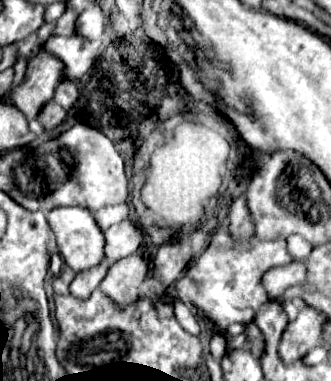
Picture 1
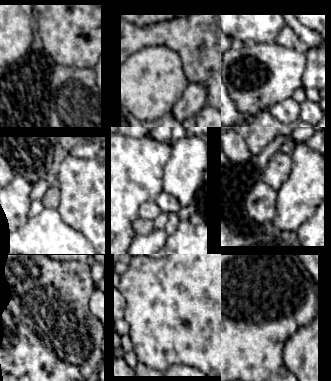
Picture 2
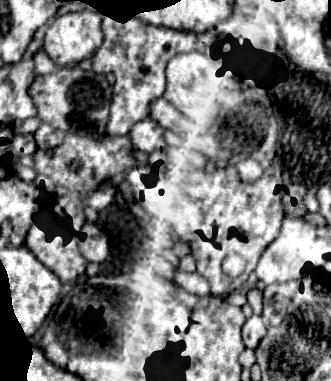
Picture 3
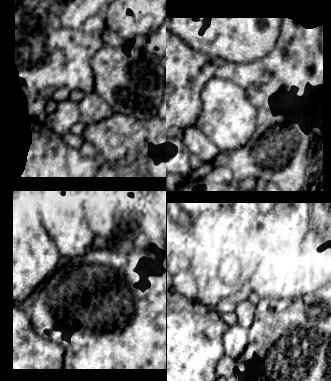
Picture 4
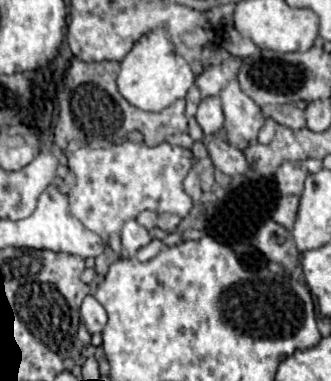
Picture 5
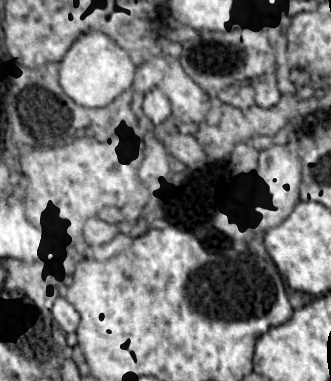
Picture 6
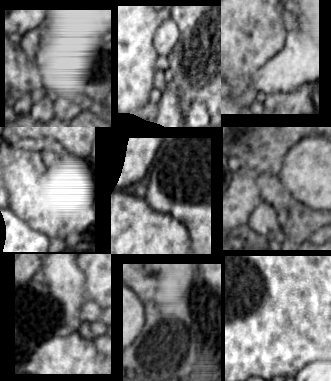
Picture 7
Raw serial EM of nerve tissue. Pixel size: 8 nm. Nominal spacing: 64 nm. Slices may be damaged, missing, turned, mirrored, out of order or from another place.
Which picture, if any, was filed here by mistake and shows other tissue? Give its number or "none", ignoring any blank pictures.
1

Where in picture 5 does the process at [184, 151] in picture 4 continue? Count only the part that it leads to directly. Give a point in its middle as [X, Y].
[210, 115]

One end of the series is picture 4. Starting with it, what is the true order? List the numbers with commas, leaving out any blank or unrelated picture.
4, 3, 2, 7, 6, 5

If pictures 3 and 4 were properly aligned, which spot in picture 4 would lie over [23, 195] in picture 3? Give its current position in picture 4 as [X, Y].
[60, 161]

